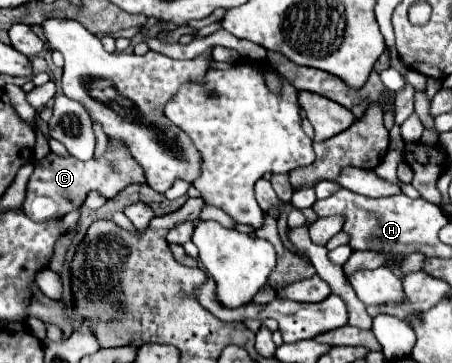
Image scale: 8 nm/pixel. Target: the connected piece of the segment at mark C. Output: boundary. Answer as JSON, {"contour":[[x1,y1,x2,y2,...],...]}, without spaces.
{"contour":[[108,147,100,159,90,161,80,161,76,157,58,157,56,153,48,153,48,157,44,157,30,175,24,209,28,217,34,217,34,221,48,221,50,217,62,217,72,209,80,207,86,199,86,193,92,189,100,191,106,199,110,199,130,183,146,183,146,179,142,167,124,151,116,153,112,151,112,147]]}

